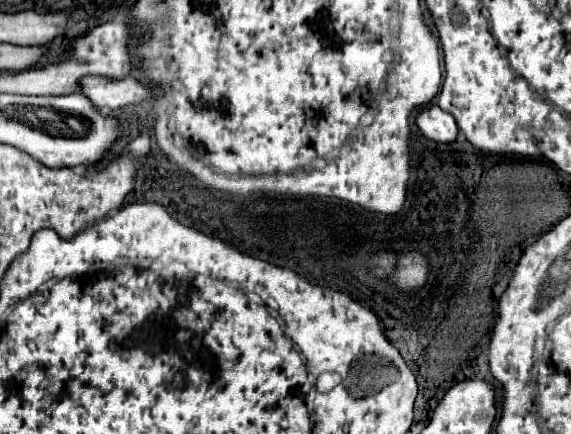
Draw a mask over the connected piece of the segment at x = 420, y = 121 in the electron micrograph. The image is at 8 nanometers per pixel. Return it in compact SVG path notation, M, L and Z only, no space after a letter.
M436 104L426 106L418 112L416 126L426 138L436 142L454 142L458 136L456 120L448 112L440 110Z

